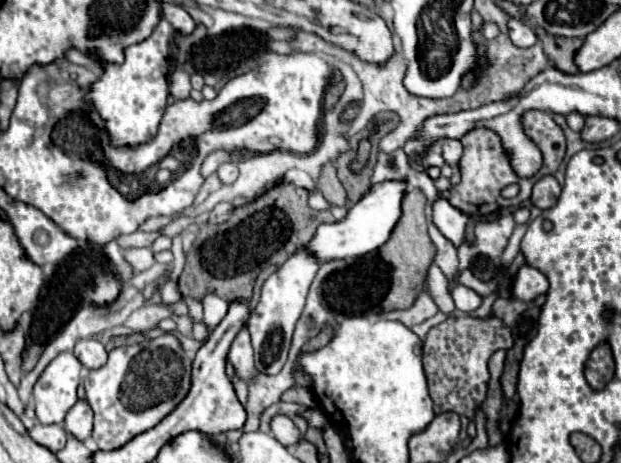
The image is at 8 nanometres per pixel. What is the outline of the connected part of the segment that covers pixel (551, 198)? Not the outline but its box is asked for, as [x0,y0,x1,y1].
[531,175,561,209]

